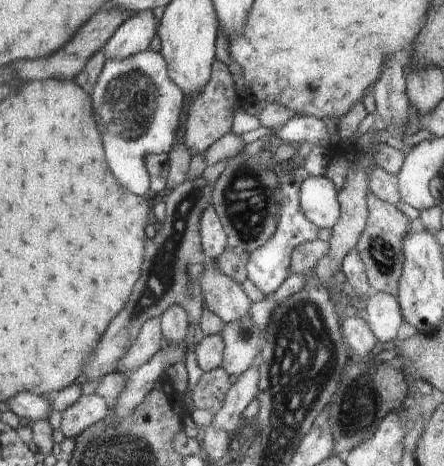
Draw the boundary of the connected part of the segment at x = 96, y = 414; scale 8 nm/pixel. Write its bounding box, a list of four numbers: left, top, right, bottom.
[60,394,109,439]

